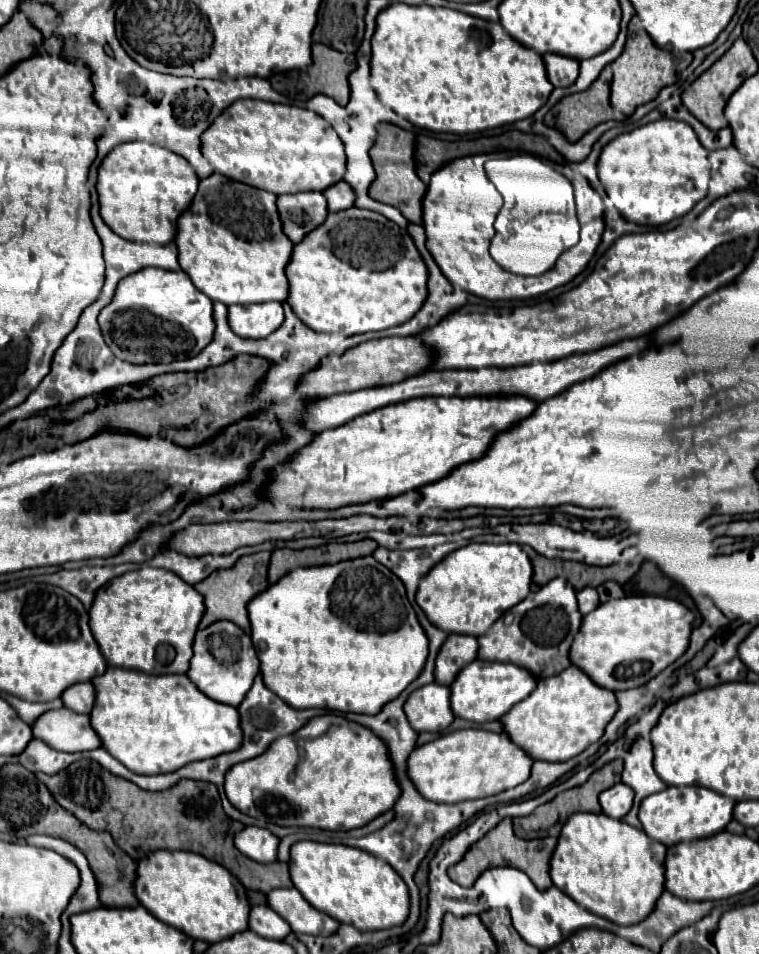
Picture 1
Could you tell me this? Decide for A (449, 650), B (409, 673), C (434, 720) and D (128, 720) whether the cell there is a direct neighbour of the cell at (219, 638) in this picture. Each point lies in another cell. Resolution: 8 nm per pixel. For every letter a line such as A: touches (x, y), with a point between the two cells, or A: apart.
A: apart
B: touches (256, 653)
C: apart
D: touches (207, 695)

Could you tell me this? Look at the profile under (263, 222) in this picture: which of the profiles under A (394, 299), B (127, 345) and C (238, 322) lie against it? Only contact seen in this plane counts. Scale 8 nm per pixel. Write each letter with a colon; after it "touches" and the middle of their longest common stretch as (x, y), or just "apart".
A: touches (286, 273)
B: touches (195, 285)
C: touches (256, 304)

